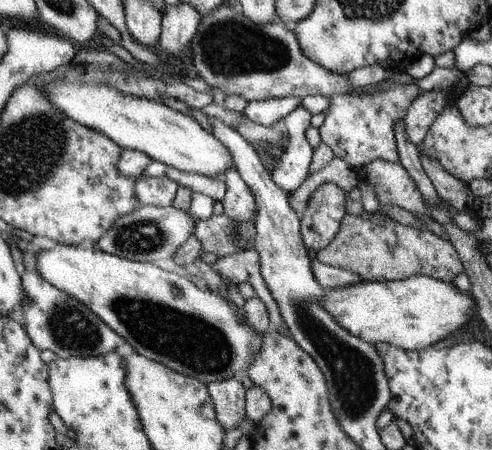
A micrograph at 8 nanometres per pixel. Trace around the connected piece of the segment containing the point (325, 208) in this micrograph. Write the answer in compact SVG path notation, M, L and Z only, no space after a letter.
M325 182L311 194L301 218L303 244L318 252L338 234L346 213L348 193L336 183Z

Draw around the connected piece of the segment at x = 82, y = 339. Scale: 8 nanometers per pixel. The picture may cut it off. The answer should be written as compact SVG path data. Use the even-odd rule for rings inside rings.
M19 238L17 247L23 256L24 298L21 308L26 320L24 329L32 342L40 349L52 350L61 359L106 355L110 350L124 344L124 339L111 329L87 304L50 284L39 272L37 255L43 249L30 241Z

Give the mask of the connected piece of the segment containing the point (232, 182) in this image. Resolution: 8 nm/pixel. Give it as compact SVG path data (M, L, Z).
M236 167L228 168L224 175L223 179L227 186L225 198L222 201L224 213L232 220L252 220L257 206L250 187L238 174Z

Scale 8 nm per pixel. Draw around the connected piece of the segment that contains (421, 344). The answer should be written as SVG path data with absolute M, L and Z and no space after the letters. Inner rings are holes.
M420 275L401 281L366 281L349 287L325 290L325 300L321 303L348 332L371 345L388 343L407 351L423 351L432 344L447 338L454 330L466 326L476 310L472 294L462 293L452 282Z

